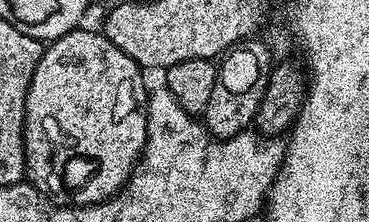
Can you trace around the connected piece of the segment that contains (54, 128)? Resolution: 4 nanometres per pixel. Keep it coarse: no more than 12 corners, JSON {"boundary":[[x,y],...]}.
{"boundary":[[103,32],[51,42],[30,79],[24,168],[64,189],[124,188],[146,143],[145,74]]}

